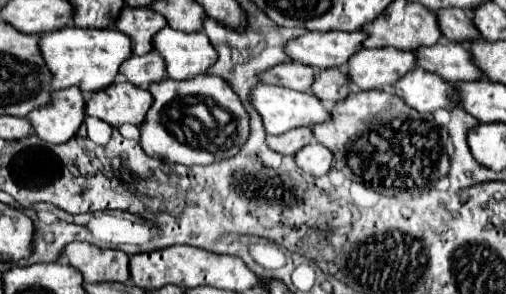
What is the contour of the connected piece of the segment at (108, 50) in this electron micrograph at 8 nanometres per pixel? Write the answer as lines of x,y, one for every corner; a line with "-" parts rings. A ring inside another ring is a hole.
67,26
67,30
59,30
59,34
39,34
39,36
47,68
55,74
53,78
55,90
77,86
83,90
85,96
115,84
119,76
119,66
133,54
131,38
119,32
117,28
95,30
95,28

